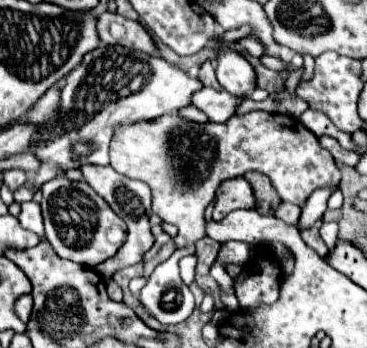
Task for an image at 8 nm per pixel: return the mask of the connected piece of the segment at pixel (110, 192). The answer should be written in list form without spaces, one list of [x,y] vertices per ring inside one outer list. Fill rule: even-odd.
[[[82,166],[80,172],[84,174],[84,180],[110,204],[110,208],[126,222],[128,226],[128,240],[126,244],[118,250],[118,254],[110,260],[110,262],[102,262],[98,264],[94,270],[104,278],[112,278],[112,274],[116,270],[134,266],[138,262],[142,262],[142,256],[146,250],[152,248],[154,244],[154,236],[150,232],[150,224],[148,224],[148,214],[150,214],[150,202],[152,202],[152,194],[150,194],[150,186],[146,186],[146,182],[142,180],[132,180],[126,178],[122,174],[118,174],[112,166]]]

